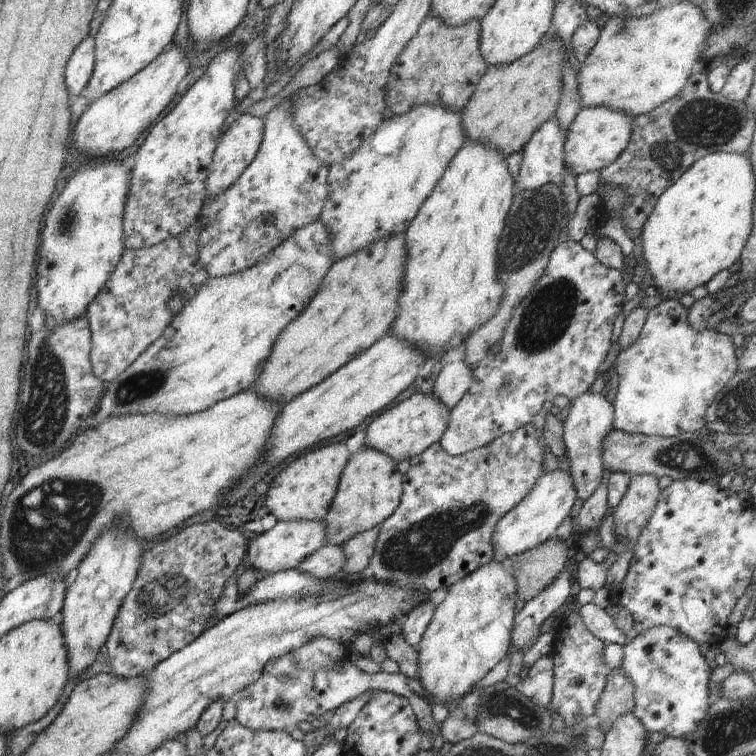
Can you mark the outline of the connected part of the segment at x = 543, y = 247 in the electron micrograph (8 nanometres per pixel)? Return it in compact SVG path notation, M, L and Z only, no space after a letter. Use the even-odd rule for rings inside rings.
M548 183L536 190L520 190L515 193L506 226L498 245L498 280L503 288L503 297L497 313L486 323L476 329L465 340L464 351L466 364L474 370L477 364L490 352L490 349L504 336L504 331L516 310L526 298L548 264L551 252L559 244L558 236L567 226L565 197L561 187Z

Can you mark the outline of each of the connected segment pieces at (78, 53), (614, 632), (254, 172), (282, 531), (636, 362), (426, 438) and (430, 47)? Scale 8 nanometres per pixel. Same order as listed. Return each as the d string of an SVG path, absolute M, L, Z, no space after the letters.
M88 36L74 50L66 66L66 86L70 94L80 94L87 88L95 65L95 40Z
M593 602L578 608L582 622L596 638L605 643L624 645L626 635L614 624L610 615Z
M289 98L285 99L278 106L275 106L264 118L263 120L263 139L253 161L248 165L248 168L240 175L240 178L236 179L236 182L229 186L222 194L219 195L208 195L201 208L201 213L199 214L198 222L196 226L199 230L199 240L196 244L199 248L199 258L204 268L210 277L225 277L228 275L236 274L240 271L245 271L246 269L253 267L257 262L260 262L271 250L274 250L281 242L284 242L294 231L300 230L302 227L308 226L310 223L318 220L324 202L328 198L329 193L329 168L320 162L319 158L311 151L308 143L304 140L303 135L297 129L297 126L293 122L293 116L291 113L291 103Z
M278 521L271 529L248 542L245 561L256 571L272 574L296 569L297 566L321 546L327 544L327 525L322 521Z
M677 295L664 298L654 308L648 310L640 336L626 350L621 350L614 363L618 376L617 393L613 400L614 429L629 435L676 437L682 433L698 433L704 429L704 413L716 394L728 384L739 366L734 355L732 336L723 335L714 329L695 331L687 321L688 309L684 308Z
M415 393L390 410L381 412L366 428L364 445L387 454L397 463L422 454L430 445L438 443L449 421L450 409L436 397Z
M429 14L391 68L384 88L385 106L390 112L403 115L418 105L440 105L462 112L488 68L479 51L480 29L477 20L459 27L447 27L435 15Z

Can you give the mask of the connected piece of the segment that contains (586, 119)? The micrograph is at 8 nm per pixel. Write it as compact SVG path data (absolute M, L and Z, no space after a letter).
M608 107L583 108L572 121L565 136L564 162L566 168L576 176L582 172L600 172L610 166L626 150L632 136L635 118L624 111Z

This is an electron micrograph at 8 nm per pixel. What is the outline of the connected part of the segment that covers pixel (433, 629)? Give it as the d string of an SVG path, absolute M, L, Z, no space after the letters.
M492 561L452 585L444 601L435 609L432 622L417 644L418 679L431 705L454 702L475 688L487 672L511 651L511 630L515 619L515 602L519 598L516 581L504 572L502 563Z

